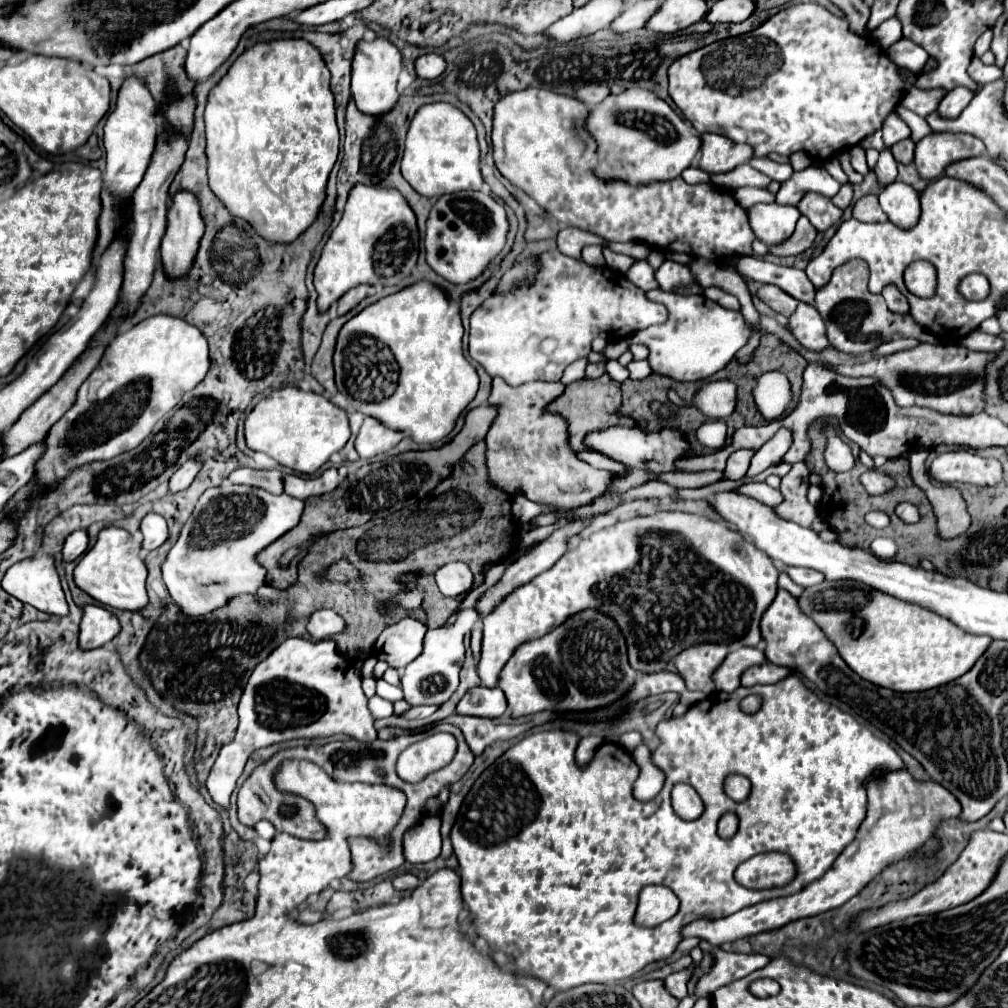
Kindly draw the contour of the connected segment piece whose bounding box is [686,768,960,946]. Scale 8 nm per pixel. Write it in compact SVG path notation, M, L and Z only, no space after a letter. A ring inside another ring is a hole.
M904 768L884 772L882 776L868 782L868 814L858 830L856 840L836 858L832 868L820 880L812 882L808 888L792 896L760 902L722 920L696 922L690 924L686 930L694 932L696 928L696 936L706 938L712 946L720 946L724 942L732 942L734 938L776 930L788 922L838 908L844 902L848 902L852 896L856 896L888 864L896 862L904 854L920 848L926 840L930 840L940 820L958 814L960 814L960 802L944 786L936 782L918 784Z

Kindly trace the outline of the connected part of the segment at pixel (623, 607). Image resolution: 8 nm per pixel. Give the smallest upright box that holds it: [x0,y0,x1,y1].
[478,510,778,716]

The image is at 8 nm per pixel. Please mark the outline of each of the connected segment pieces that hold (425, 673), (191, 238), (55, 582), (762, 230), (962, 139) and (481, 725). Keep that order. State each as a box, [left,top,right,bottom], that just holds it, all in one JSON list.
[[402,606,480,706],[160,190,206,278],[2,554,68,616],[748,204,800,246],[914,132,986,180],[450,714,534,754]]

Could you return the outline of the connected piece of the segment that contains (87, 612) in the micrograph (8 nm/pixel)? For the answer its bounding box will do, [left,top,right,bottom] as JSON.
[80,604,120,650]

